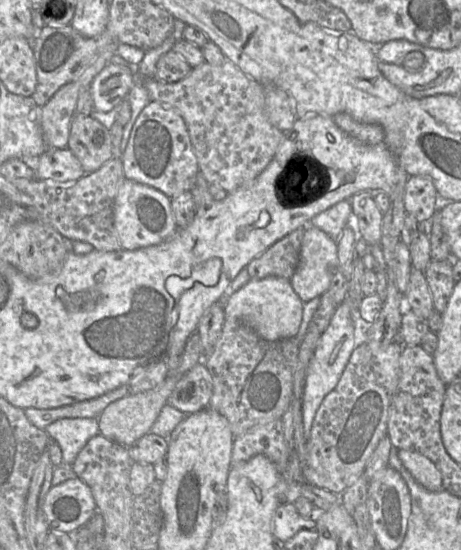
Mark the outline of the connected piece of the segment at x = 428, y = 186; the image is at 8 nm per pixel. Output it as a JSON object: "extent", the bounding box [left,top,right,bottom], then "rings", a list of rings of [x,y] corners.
{"extent":[404,176,437,223],"rings":[[[409,176],[404,190],[404,206],[407,214],[414,216],[419,223],[429,223],[437,211],[437,190],[433,181],[426,176]]]}

